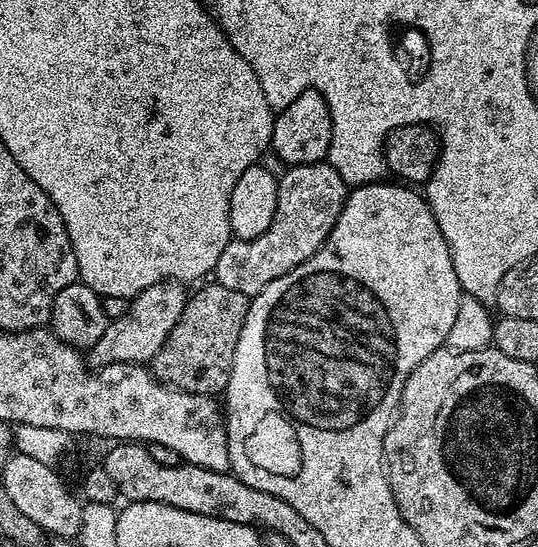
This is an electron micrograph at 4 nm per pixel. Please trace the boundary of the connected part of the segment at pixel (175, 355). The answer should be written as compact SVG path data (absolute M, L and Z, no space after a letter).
M210 281L207 287L200 288L195 295L193 292L187 298L180 321L172 333L168 333L160 353L156 353L148 364L154 376L169 387L193 395L214 397L225 392L250 301L251 296L236 289L224 289L224 285L216 281Z

